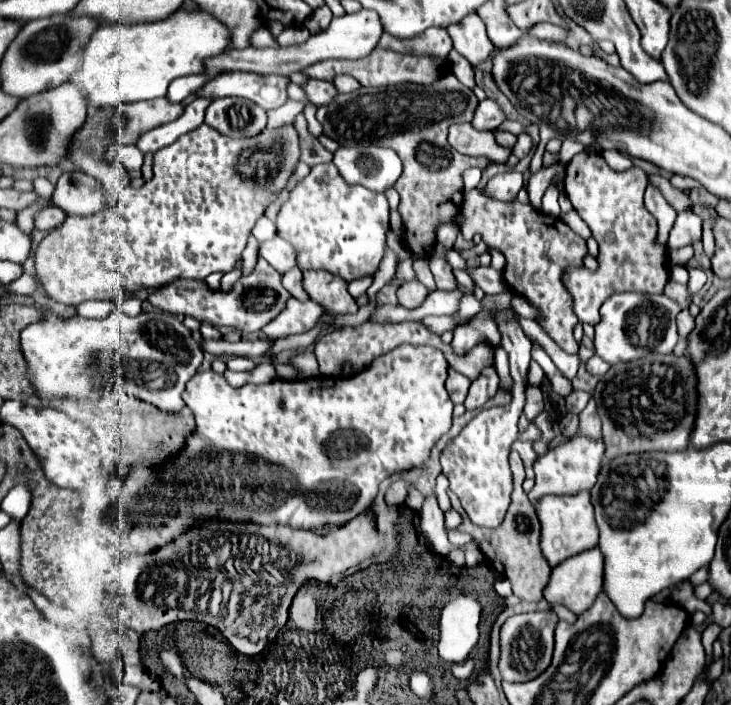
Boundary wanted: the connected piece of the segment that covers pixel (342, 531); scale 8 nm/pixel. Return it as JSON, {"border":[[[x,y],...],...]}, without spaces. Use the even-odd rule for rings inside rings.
{"border":[[[359,515],[359,517],[351,519],[347,525],[331,531],[327,537],[313,535],[311,531],[293,531],[293,529],[287,529],[281,525],[279,527],[249,525],[249,531],[255,533],[257,537],[261,537],[261,541],[273,541],[277,545],[287,547],[293,557],[293,581],[289,583],[289,589],[285,589],[285,593],[281,597],[281,605],[275,611],[277,627],[283,627],[287,623],[289,607],[291,607],[291,602],[297,595],[297,591],[301,589],[301,585],[305,585],[307,581],[329,583],[333,575],[345,573],[349,567],[359,565],[361,561],[365,561],[369,557],[375,557],[383,549],[383,535],[377,531],[377,527],[373,525],[373,519],[369,515]],[[333,537],[337,537],[337,543],[333,543]]]}

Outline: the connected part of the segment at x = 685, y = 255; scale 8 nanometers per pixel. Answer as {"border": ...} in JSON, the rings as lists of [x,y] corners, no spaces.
{"border":[[[690,244],[677,250],[672,250],[667,247],[667,256],[670,264],[684,264],[694,256],[693,245]]]}

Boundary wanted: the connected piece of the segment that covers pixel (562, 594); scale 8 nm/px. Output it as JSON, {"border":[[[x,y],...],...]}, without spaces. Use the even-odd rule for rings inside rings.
{"border":[[[597,547],[591,551],[579,553],[577,557],[571,557],[567,561],[563,561],[561,565],[553,567],[549,583],[543,589],[543,595],[549,603],[549,607],[565,605],[575,615],[581,615],[585,609],[589,609],[595,603],[595,599],[601,591],[601,569],[603,569],[603,561],[601,561],[601,551]]]}

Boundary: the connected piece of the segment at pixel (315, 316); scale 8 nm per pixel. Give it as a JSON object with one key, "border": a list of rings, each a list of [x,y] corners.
{"border":[[[287,301],[287,307],[261,331],[269,339],[281,339],[287,335],[297,335],[303,331],[313,329],[321,317],[325,317],[325,307],[315,301]]]}

